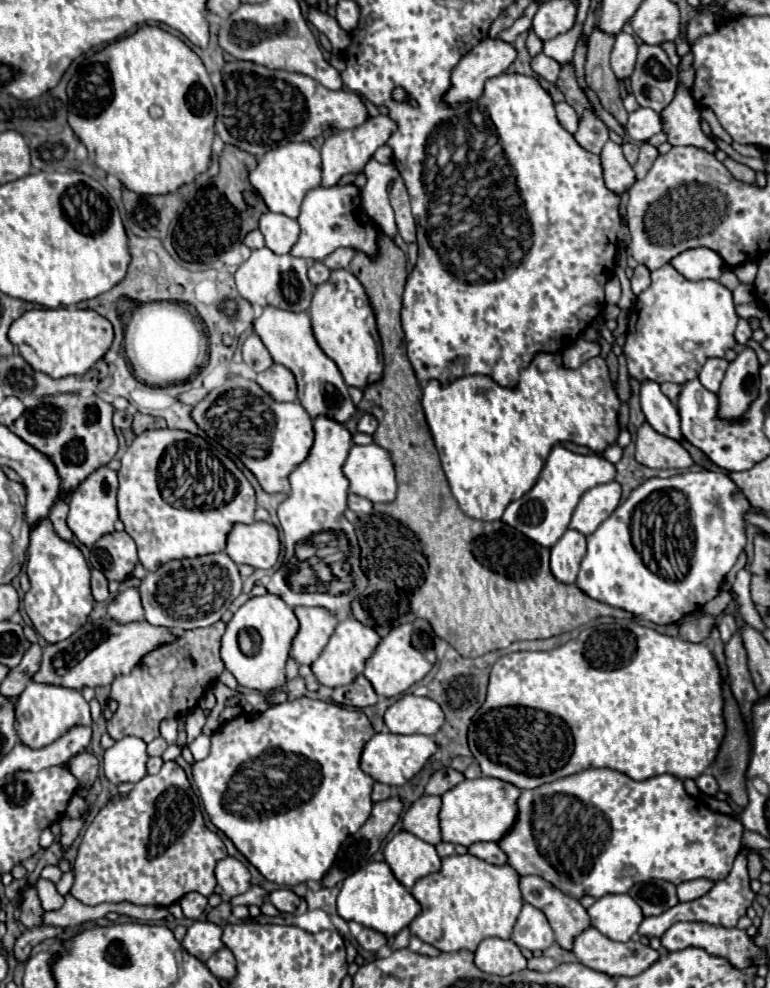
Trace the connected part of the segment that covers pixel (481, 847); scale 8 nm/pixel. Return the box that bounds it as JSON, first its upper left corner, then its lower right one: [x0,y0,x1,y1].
[468,843,506,865]

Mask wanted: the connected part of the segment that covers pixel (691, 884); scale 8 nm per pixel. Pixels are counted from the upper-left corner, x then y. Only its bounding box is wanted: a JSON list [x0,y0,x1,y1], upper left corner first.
[676,879,714,901]

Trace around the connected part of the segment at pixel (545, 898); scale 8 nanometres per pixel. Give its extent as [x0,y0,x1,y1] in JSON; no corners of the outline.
[520,875,590,949]

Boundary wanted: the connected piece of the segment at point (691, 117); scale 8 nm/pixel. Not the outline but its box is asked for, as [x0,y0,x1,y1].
[662,83,718,153]

